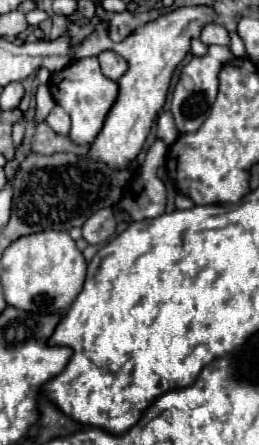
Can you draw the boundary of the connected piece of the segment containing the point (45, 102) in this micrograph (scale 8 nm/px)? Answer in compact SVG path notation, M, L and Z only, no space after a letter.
M39 85L37 87L37 121L43 121L53 107L55 107L55 101L53 101L53 97L49 93L49 87Z

